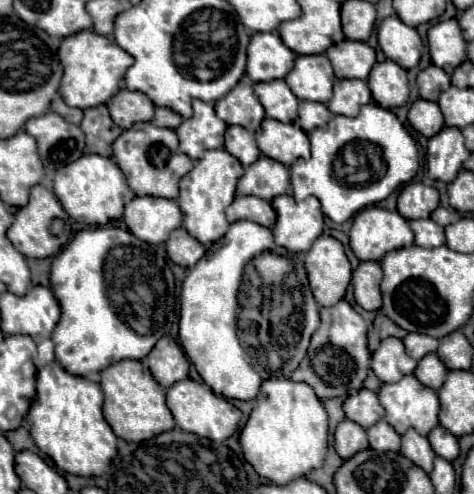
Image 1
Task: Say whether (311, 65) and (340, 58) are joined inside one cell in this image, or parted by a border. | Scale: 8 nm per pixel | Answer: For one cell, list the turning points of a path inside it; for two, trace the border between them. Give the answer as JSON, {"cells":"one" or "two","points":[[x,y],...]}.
{"cells":"two","points":[[326,53],[326,57],[329,58],[329,60],[331,61],[331,66],[333,67],[336,79]]}

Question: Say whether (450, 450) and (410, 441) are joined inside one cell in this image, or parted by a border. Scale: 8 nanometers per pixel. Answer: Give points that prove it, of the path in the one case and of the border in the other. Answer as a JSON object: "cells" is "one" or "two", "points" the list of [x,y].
{"cells":"two","points":[[427,437],[429,439],[430,445],[433,447],[436,457]]}

